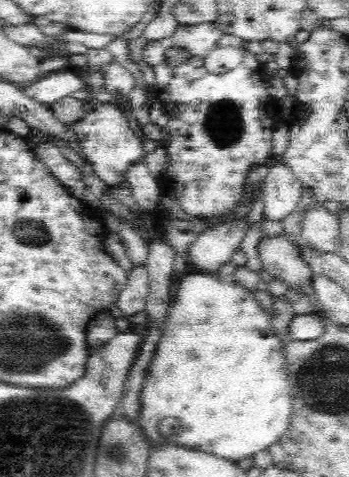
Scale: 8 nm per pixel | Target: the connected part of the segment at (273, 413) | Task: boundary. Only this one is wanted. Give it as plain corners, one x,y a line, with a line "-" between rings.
191,272
182,276
178,287
178,292
174,297
168,310
168,317
164,323
162,337
158,339
156,355
152,357
152,363
146,373
146,381
140,393
141,411
136,425
145,434
153,448
164,447
164,445
176,445
188,449
197,449
198,451
208,451
215,456
230,459
242,459
250,457
269,449
274,441
278,441
286,429
290,426
290,415
292,415
293,399
290,397
291,385
288,383
288,370
286,369
286,360
284,359
283,347
286,340
280,339
280,336
272,329
272,315
266,312
260,302
254,298
255,289
248,289
237,282
224,282
220,276
208,272

